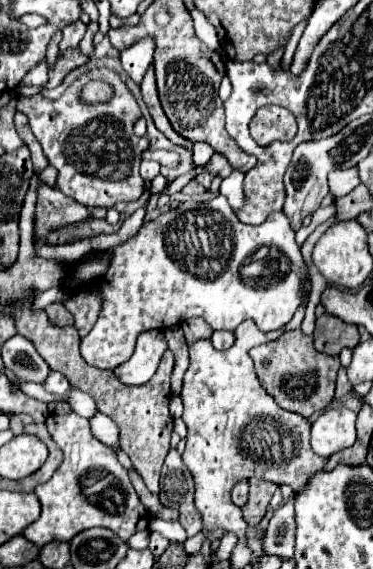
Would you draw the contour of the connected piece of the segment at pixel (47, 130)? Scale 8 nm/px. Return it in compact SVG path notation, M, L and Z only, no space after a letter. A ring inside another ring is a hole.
M89 68L83 72L59 100L43 98L41 94L19 98L19 112L27 114L31 130L39 140L49 164L57 168L57 182L63 194L71 196L87 208L109 208L117 202L137 200L145 192L145 180L139 176L139 164L143 152L149 148L147 136L135 136L133 122L141 116L135 96L125 82L109 68ZM91 78L107 78L115 86L115 98L105 106L83 106L75 98L75 90Z

